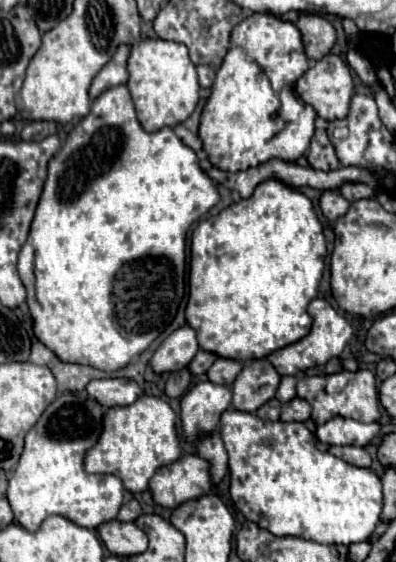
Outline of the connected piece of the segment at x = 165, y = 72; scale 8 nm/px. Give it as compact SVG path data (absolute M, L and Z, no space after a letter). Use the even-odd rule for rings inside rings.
M146 39L132 47L128 59L128 89L134 99L138 121L146 131L160 131L162 127L176 127L184 123L198 105L200 83L196 67L188 57L188 49L174 41Z

